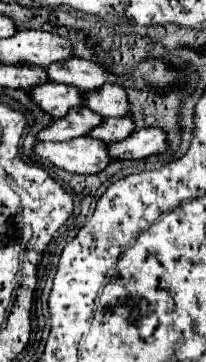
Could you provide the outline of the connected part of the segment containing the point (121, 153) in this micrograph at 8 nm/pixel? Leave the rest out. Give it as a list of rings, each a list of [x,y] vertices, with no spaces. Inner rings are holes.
[[[158,127],[138,129],[122,143],[108,145],[110,155],[116,159],[146,159],[150,155],[160,155],[166,149],[168,149],[168,135]]]

